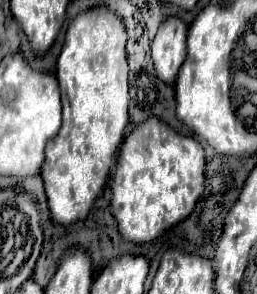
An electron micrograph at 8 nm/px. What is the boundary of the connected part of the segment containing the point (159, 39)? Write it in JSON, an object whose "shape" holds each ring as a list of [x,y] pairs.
{"shape":[[[166,17],[152,41],[152,61],[158,77],[174,83],[176,73],[186,57],[186,31],[188,25],[178,17]]]}

